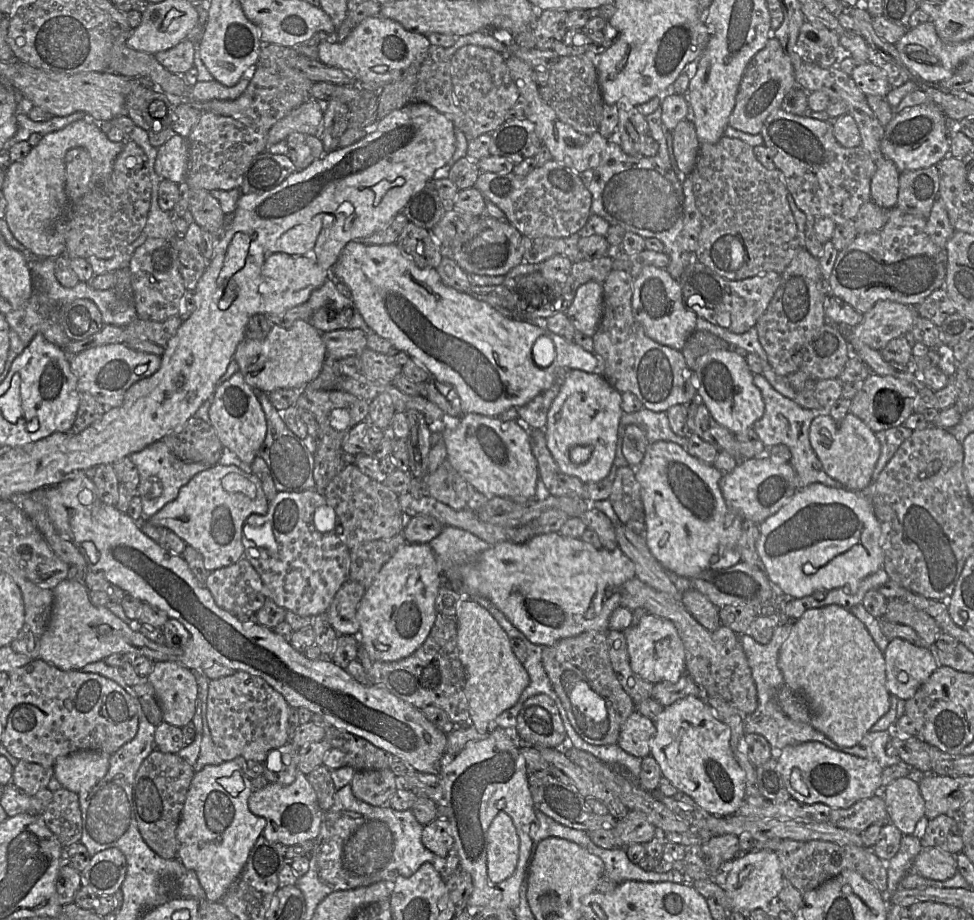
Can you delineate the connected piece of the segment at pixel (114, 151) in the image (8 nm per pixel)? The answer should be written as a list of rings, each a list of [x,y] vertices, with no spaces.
[[[81,119],[70,123],[61,130],[44,135],[39,144],[34,146],[23,160],[12,162],[6,169],[2,191],[7,202],[5,220],[16,239],[36,256],[43,258],[65,256],[64,239],[60,232],[55,231],[54,226],[68,204],[68,196],[65,190],[65,157],[67,152],[76,147],[86,149],[90,153],[96,168],[96,184],[99,184],[111,175],[115,159],[124,149],[125,144],[125,142],[110,141],[107,134],[100,129],[98,122],[91,119]]]

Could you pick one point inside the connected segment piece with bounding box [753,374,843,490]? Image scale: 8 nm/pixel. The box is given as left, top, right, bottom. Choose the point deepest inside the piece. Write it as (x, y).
(784, 422)

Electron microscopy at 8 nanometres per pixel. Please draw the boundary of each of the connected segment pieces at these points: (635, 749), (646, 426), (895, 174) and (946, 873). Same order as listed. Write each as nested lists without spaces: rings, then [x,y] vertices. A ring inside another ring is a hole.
[[[634,710],[623,724],[617,744],[625,752],[643,759],[650,755],[655,733],[653,721]]]
[[[643,407],[638,412],[622,415],[620,426],[626,428],[628,425],[640,427],[645,432],[649,444],[668,441],[688,451],[688,438],[678,436],[672,431],[666,412],[653,412]]]
[[[882,159],[876,165],[870,183],[871,201],[883,209],[892,209],[897,205],[900,172],[889,159]]]
[[[923,848],[915,858],[912,871],[931,880],[949,880],[958,872],[956,856],[938,848]]]

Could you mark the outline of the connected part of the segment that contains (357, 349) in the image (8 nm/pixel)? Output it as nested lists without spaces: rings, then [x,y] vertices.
[[[337,329],[322,334],[327,356],[335,360],[359,356],[367,348],[367,334],[361,329]]]

